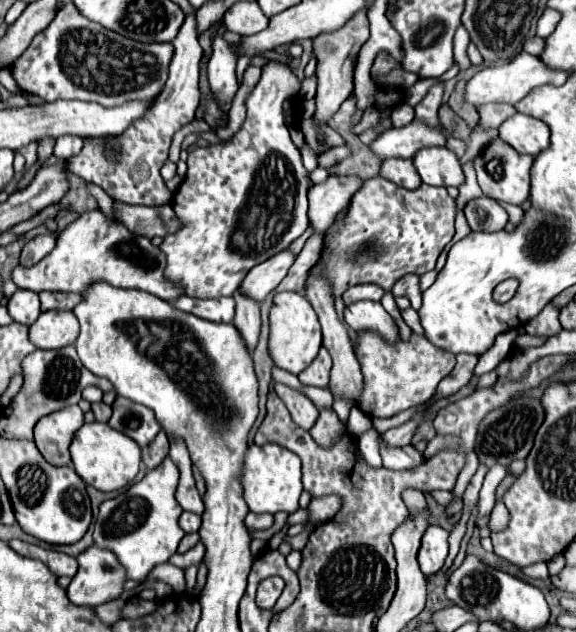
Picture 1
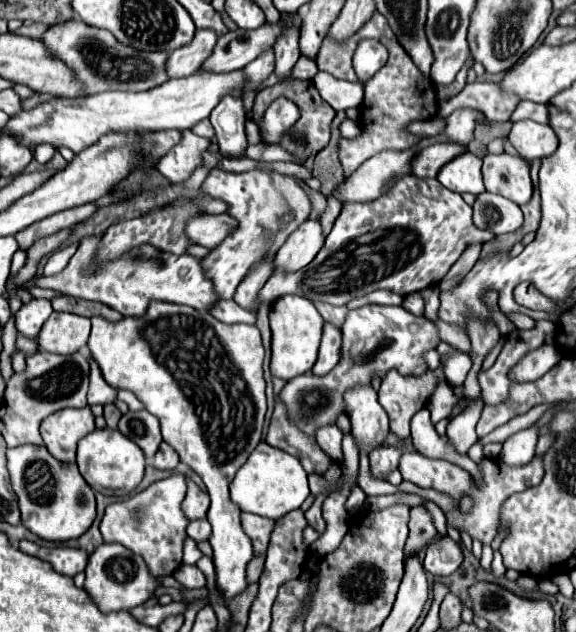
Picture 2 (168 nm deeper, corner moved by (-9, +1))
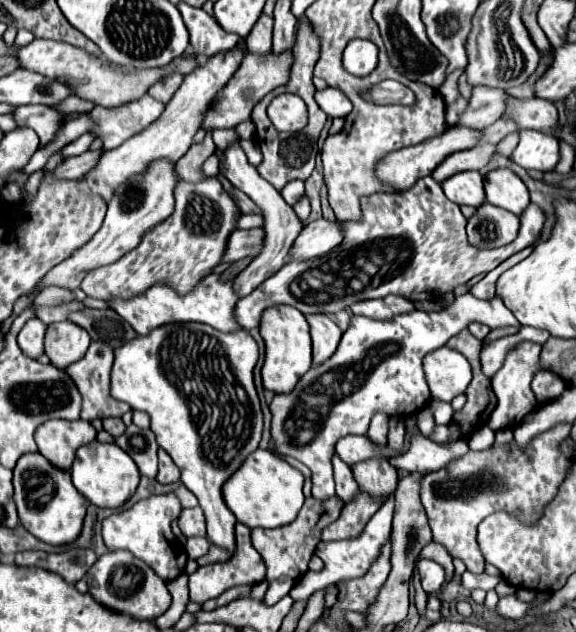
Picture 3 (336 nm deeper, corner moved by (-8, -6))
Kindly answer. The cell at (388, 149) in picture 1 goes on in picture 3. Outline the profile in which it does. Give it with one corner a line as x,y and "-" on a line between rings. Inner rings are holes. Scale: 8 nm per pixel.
474,87
470,105
464,115
460,115
460,125
468,125
474,129
486,129
494,121
502,117
502,109
506,109
506,91
490,89
490,87

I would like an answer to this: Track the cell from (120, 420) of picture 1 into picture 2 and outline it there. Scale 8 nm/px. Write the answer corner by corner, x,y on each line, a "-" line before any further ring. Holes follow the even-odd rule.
147,410
139,412
127,412
119,420
119,432
123,432
127,438
131,438
139,448
145,452
147,462
153,460
153,454
157,452
159,444
163,442
161,430
159,430
159,420
151,416

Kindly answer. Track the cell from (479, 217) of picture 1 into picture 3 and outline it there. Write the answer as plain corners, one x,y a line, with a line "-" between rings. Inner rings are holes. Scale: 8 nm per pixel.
484,203
468,219
468,241
478,249
496,249
512,243
518,237
520,219
500,207

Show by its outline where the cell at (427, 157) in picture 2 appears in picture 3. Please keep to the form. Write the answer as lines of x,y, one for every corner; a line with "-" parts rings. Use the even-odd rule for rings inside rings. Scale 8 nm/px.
484,143
478,145
470,151
460,151
460,153
452,153
450,157
444,159
444,163
440,163
436,167
436,171
432,173
432,177
436,181
446,181
448,177
452,177
454,173
462,173
462,171
480,171
482,167
486,167
490,163
490,159
496,155
496,145

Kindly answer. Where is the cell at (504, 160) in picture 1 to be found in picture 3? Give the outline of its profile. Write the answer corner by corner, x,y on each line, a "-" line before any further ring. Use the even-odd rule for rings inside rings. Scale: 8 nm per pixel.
510,169
490,171
486,175
484,189
486,189
486,201
488,203
492,203
496,207
502,207
502,209
508,209
514,215
522,215
522,211
530,203
526,185

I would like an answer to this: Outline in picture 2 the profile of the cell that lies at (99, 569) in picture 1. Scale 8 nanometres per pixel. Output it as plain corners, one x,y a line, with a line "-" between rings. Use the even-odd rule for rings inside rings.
101,544
99,548
95,548
95,552
89,554
85,574
85,592
101,612
129,610
133,606
139,606
149,600
153,590
157,588
157,580
149,574
145,560
121,544

